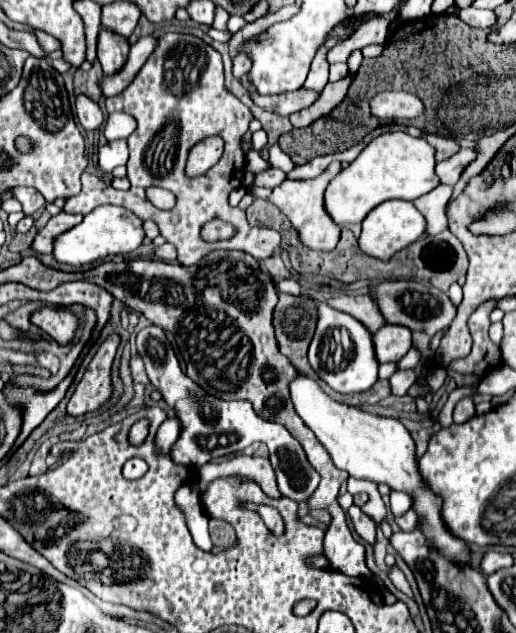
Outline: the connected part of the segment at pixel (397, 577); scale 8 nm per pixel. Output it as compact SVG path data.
M393 567L393 569L391 569L391 573L389 573L389 577L391 577L393 585L395 585L399 591L407 593L409 597L413 597L413 593L411 593L411 587L409 587L409 583L407 583L407 579L405 579L405 575L401 573L401 569L399 569L399 567Z

